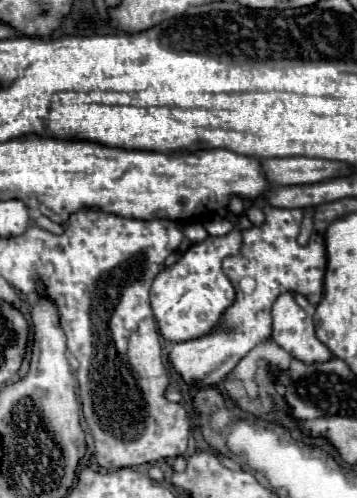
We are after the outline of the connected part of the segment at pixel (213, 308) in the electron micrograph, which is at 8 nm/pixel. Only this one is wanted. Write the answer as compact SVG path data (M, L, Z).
M231 230L227 236L213 238L199 244L191 244L181 260L165 268L151 286L151 308L159 326L159 332L165 340L185 342L201 338L215 330L223 312L235 302L235 288L221 270L221 262L227 256L239 254L243 246L241 232Z

